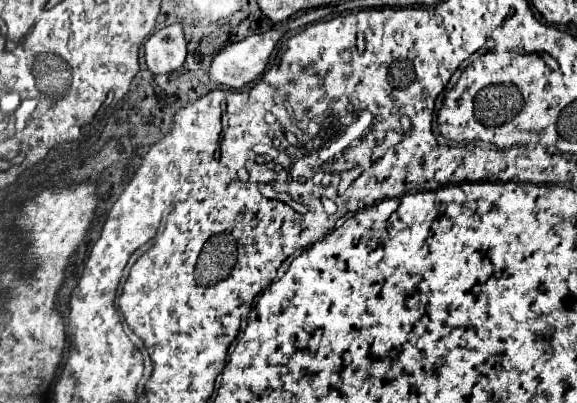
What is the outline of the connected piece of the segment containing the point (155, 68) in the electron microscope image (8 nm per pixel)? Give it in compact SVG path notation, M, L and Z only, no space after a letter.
M171 24L153 32L145 42L147 68L153 74L171 74L179 70L187 56L185 44L181 24Z

